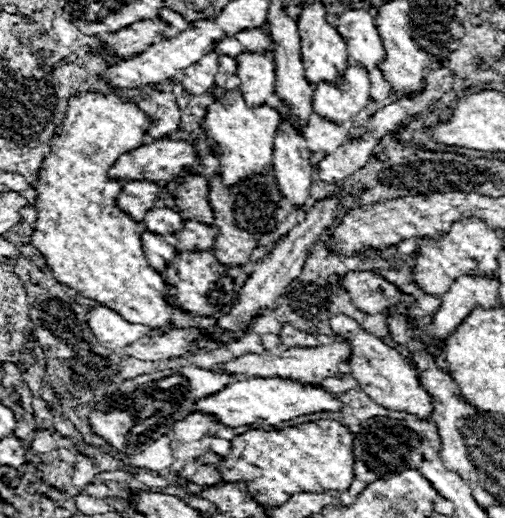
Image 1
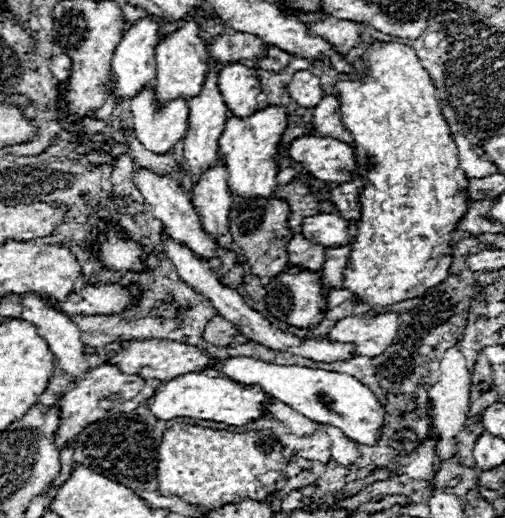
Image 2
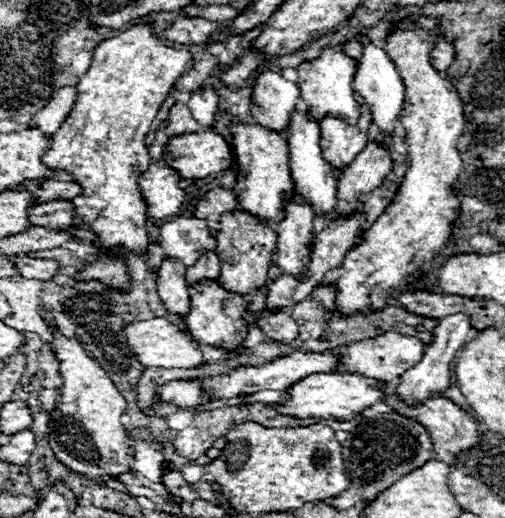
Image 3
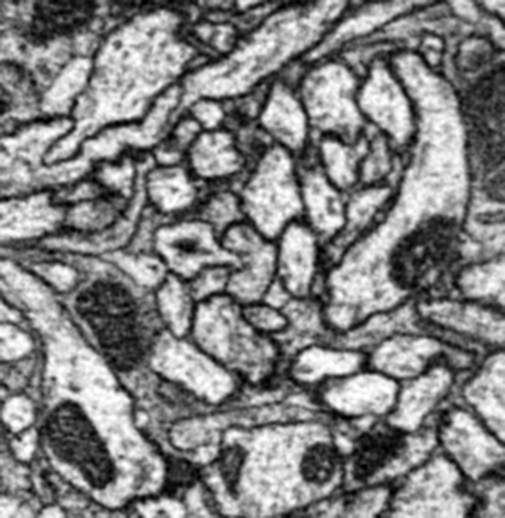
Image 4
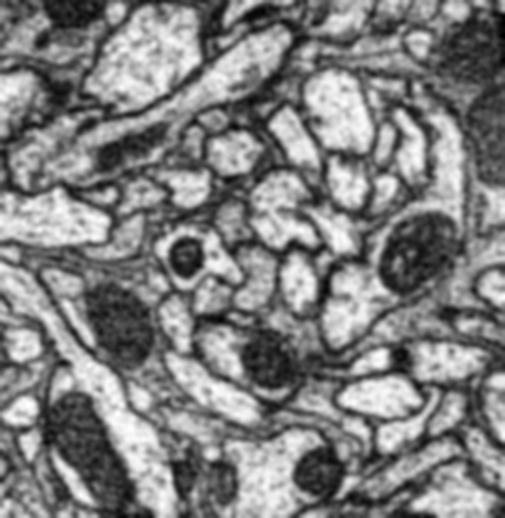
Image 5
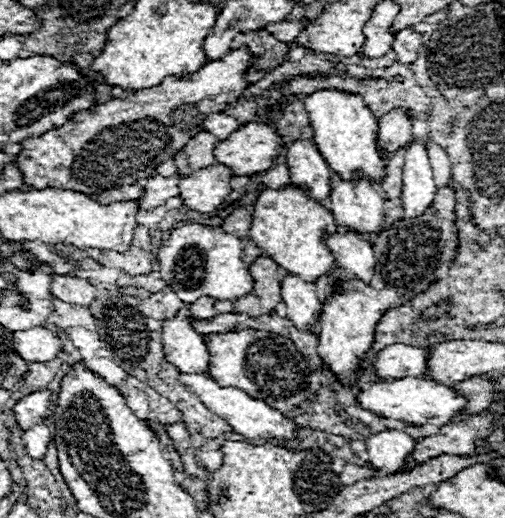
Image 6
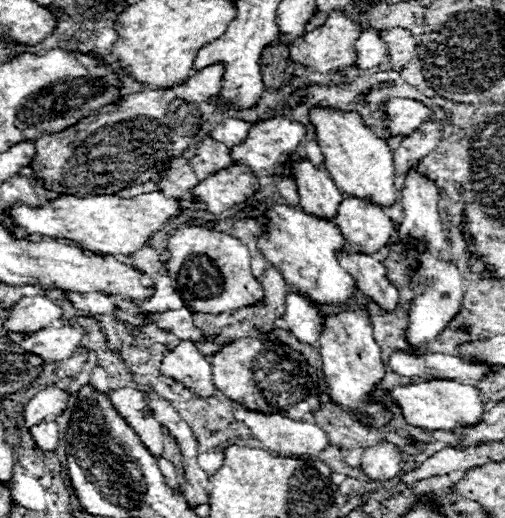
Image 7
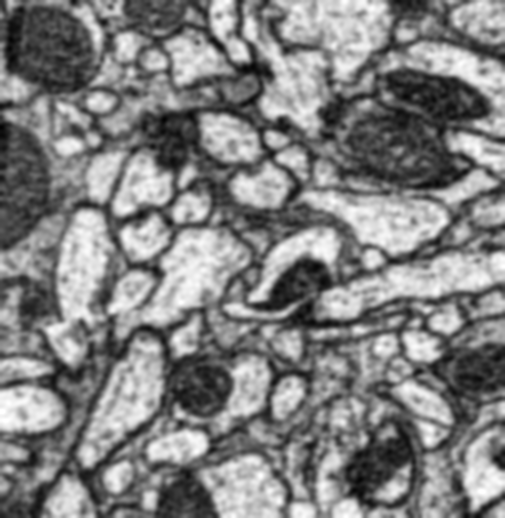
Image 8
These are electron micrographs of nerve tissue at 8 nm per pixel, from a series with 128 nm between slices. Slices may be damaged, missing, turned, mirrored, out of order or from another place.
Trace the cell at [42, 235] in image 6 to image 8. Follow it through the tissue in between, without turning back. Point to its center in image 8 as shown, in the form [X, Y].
[397, 225]

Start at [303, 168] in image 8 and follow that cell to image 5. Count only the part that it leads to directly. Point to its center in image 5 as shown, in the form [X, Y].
[191, 153]

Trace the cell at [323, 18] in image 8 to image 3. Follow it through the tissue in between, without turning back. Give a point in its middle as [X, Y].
[101, 144]

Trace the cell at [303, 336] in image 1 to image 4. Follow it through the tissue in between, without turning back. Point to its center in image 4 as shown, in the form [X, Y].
[264, 318]

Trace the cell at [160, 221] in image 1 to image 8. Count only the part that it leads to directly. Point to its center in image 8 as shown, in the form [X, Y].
[299, 273]

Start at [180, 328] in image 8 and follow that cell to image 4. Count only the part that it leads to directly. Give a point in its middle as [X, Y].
[298, 267]

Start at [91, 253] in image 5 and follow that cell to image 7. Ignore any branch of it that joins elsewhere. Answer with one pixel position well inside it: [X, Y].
[147, 261]

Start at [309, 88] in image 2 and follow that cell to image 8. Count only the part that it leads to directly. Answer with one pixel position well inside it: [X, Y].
[274, 139]

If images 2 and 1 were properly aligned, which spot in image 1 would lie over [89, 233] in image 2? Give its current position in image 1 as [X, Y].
[415, 233]

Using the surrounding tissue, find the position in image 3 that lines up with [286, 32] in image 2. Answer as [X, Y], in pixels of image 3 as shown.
[218, 32]

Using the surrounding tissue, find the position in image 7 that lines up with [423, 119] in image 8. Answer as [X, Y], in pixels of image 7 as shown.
[93, 122]

